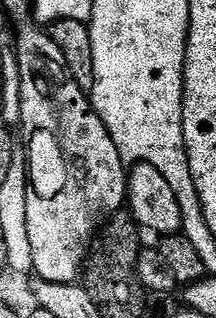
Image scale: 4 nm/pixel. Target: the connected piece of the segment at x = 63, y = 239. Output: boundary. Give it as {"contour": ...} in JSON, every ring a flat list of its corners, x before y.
{"contour":[[27,19,27,21,22,21,18,25,18,64,16,64,16,70,19,77,20,99,22,100,20,125,22,129,26,128,27,131,30,132,30,145,28,144,30,194,27,199,27,227,29,242,32,245,33,272,37,274,41,280,50,281,52,284,72,284,79,280,80,274,83,272,84,262,88,257,88,250,100,226,105,222,106,218,119,212,119,210,127,204,126,179,128,169,123,162,120,151,116,151,116,143,112,143,112,135,108,135,104,123,95,115,94,106,90,104,87,90,81,89,80,86,72,80,70,68,66,66,66,60,64,59,64,51,60,51,60,47,56,47,56,43,50,37,49,32,33,19]]}

